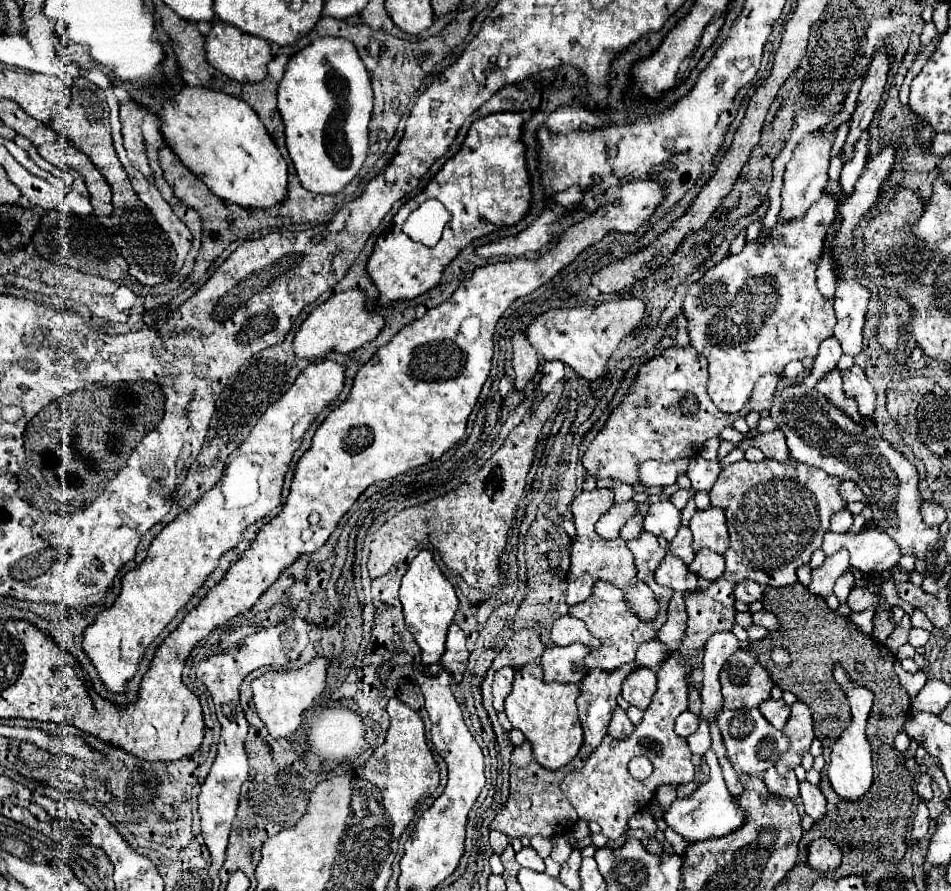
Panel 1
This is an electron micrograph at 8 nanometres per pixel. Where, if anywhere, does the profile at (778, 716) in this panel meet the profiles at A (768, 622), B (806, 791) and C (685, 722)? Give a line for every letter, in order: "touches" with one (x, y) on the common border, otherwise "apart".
A: apart
B: apart
C: apart

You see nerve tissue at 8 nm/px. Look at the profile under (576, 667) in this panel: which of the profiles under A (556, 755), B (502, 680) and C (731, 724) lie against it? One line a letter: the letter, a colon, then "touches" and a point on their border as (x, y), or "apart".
A: touches (554, 682)
B: apart
C: apart

